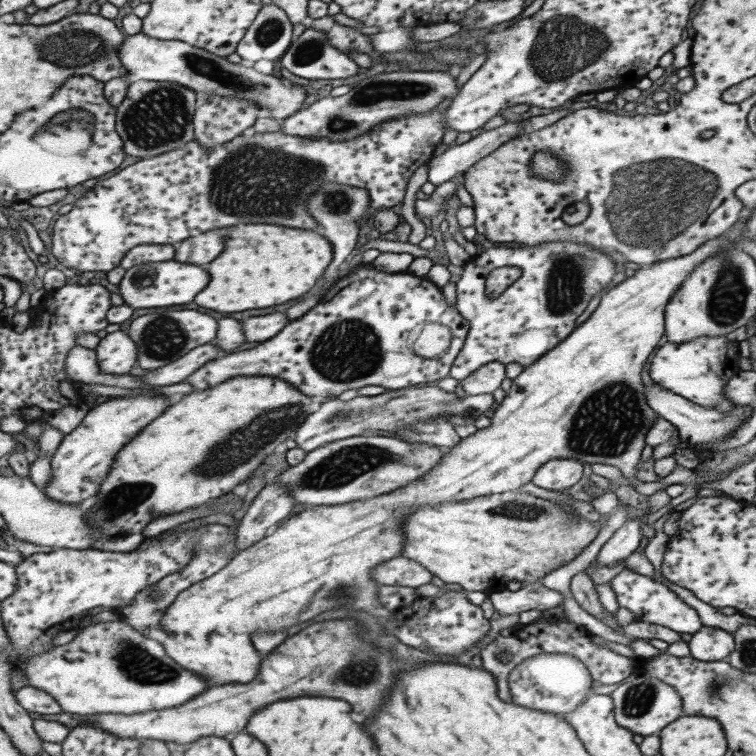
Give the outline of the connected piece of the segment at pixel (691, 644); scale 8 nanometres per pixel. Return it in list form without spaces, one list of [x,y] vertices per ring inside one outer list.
[[[702,626],[686,643],[690,656],[695,660],[715,662],[723,660],[733,650],[734,638],[720,628]]]

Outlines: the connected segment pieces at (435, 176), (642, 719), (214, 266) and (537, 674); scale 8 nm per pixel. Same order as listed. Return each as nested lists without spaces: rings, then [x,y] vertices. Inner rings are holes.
[[[524,121],[521,122],[505,122],[503,125],[498,126],[497,128],[492,128],[491,130],[477,131],[473,134],[473,136],[465,143],[456,145],[451,144],[443,153],[438,156],[432,156],[429,161],[427,161],[428,171],[427,171],[427,182],[429,184],[433,184],[435,187],[438,184],[441,184],[443,181],[451,180],[455,174],[464,173],[470,166],[474,166],[474,164],[484,156],[487,156],[490,152],[493,152],[499,145],[505,143],[507,140],[511,140],[513,136],[516,136],[518,130],[520,129],[520,125],[523,124]]]
[[[627,676],[610,694],[612,713],[617,726],[639,736],[657,735],[673,720],[683,716],[680,696],[668,684],[649,676]]]
[[[235,224],[225,228],[223,250],[207,264],[209,282],[193,298],[207,310],[241,312],[249,308],[275,306],[309,292],[319,280],[332,252],[327,240],[315,232],[283,228],[275,224]]]
[[[541,653],[516,664],[507,677],[510,702],[515,706],[562,715],[579,704],[591,688],[589,671],[569,654]]]

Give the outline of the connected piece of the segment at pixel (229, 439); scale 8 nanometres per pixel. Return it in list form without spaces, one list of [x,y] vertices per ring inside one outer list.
[[[234,376],[230,379],[203,392],[185,395],[183,400],[173,404],[173,408],[169,406],[157,420],[147,424],[139,436],[115,455],[108,475],[95,494],[95,502],[85,510],[90,527],[100,532],[99,538],[90,546],[92,549],[131,552],[144,540],[142,528],[151,518],[195,509],[229,493],[235,485],[245,482],[265,458],[282,448],[289,433],[307,418],[315,405],[314,399],[272,376]]]

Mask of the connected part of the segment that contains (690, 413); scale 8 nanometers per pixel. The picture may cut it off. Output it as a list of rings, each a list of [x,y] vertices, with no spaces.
[[[653,382],[652,386],[641,384],[641,388],[643,388],[647,406],[651,407],[659,417],[671,423],[678,430],[679,438],[690,444],[716,444],[722,438],[726,438],[726,434],[732,434],[742,423],[742,419],[749,418],[752,413],[752,408],[749,406],[735,407],[727,412],[721,412],[716,408],[701,407]]]

